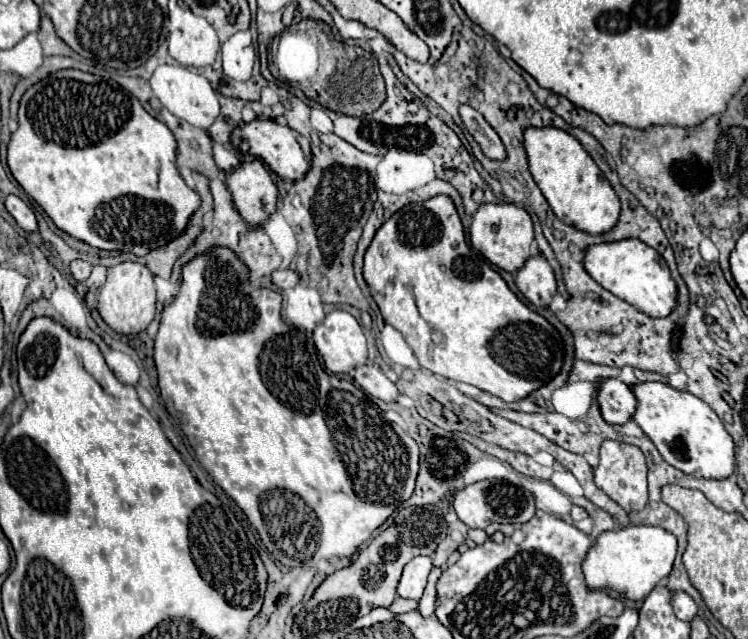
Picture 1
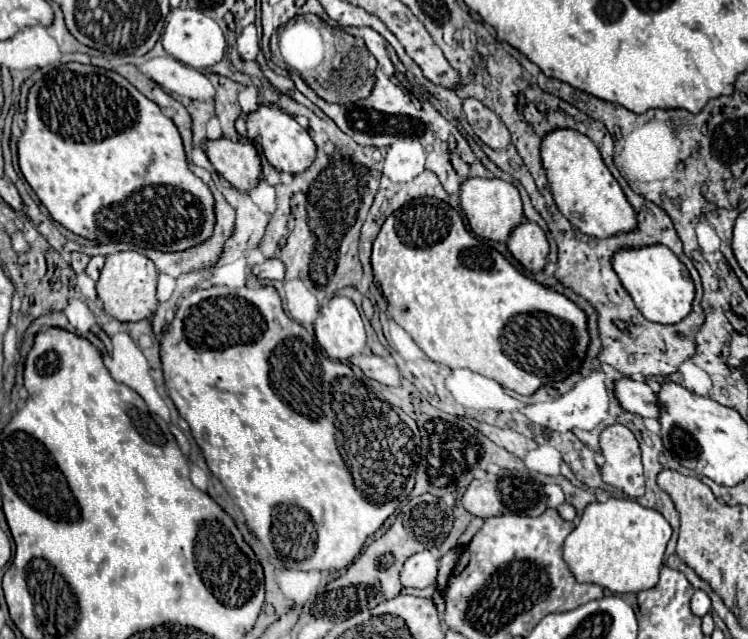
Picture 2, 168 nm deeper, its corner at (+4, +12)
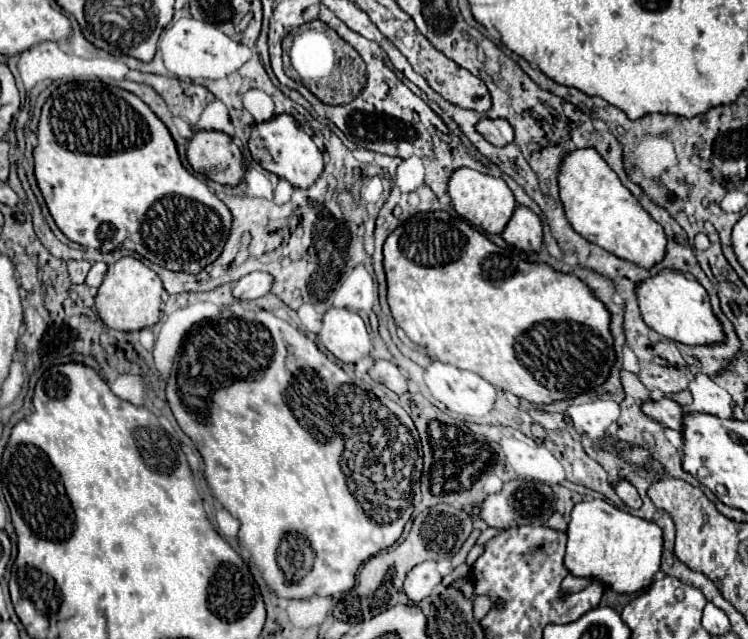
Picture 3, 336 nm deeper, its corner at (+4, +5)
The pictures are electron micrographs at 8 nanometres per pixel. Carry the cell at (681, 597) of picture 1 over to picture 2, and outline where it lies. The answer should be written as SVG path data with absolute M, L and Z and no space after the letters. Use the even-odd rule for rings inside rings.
M696 590L696 596L692 596L692 612L696 616L704 616L704 614L712 612L710 596L704 590Z

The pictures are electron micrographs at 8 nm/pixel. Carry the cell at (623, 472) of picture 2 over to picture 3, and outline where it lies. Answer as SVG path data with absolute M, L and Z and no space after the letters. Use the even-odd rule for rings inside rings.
M620 479L618 483L616 483L616 487L614 487L614 491L616 491L616 495L628 505L628 507L632 507L632 509L638 509L640 505L642 505L642 499L640 499L640 495L638 495L638 491L636 491L636 487L630 483L630 481L626 481L626 479Z

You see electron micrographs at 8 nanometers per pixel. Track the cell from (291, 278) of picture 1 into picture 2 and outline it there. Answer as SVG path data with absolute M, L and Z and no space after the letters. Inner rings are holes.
M272 258L272 260L266 260L266 262L258 264L258 266L254 266L252 274L256 278L260 278L260 280L270 280L270 282L284 280L284 264L280 260Z

